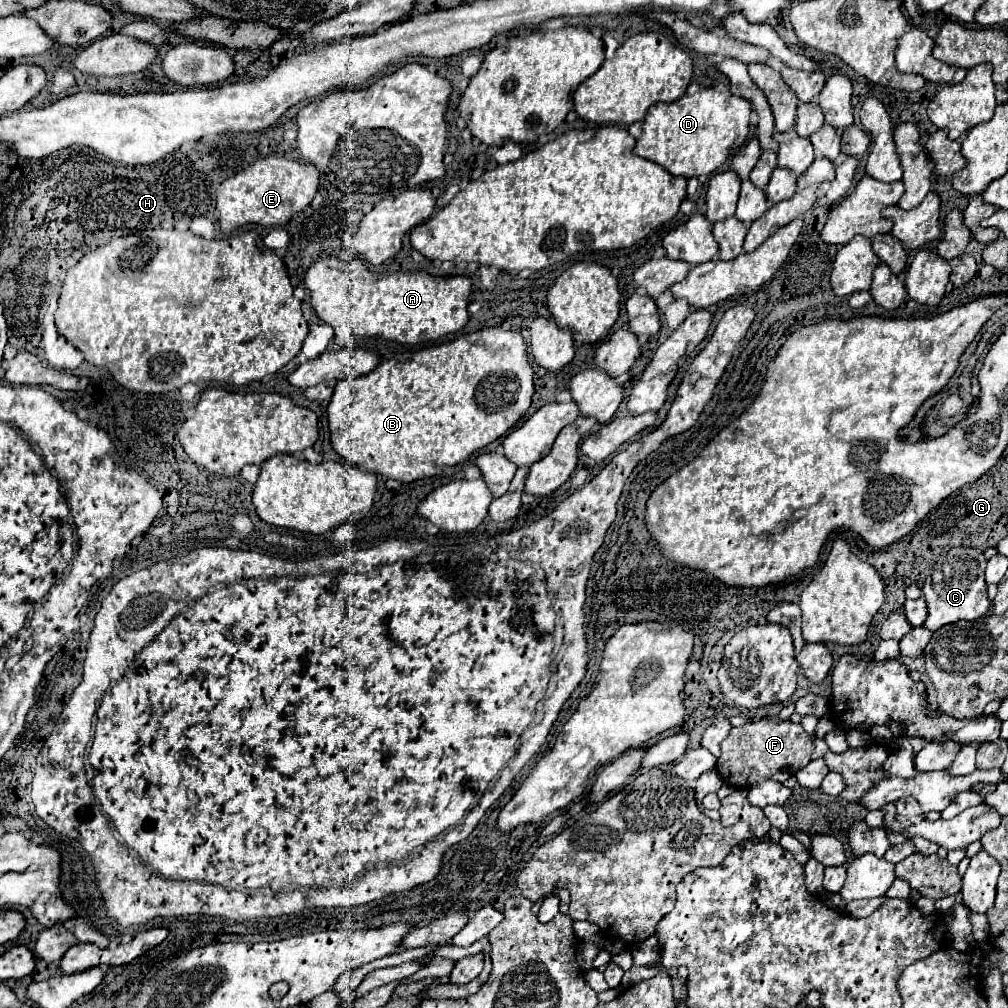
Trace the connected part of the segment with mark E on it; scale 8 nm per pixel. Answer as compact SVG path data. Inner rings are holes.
M285 157L259 159L217 187L219 227L229 235L249 223L263 227L285 225L297 211L303 211L313 201L317 187L319 171L309 163L289 161Z

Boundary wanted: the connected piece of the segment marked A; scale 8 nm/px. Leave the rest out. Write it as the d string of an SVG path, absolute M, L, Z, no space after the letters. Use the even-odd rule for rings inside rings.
M323 259L309 267L305 275L305 287L311 293L311 307L315 309L317 317L333 327L333 341L343 349L354 349L354 337L369 337L369 339L383 339L395 341L401 345L421 345L445 337L463 329L469 321L467 305L471 295L471 281L467 277L431 277L425 271L413 273L379 273L369 271L359 259L339 261L339 259Z

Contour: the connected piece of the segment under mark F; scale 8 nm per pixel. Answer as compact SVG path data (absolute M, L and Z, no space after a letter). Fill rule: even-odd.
M763 717L729 731L721 743L721 759L717 761L717 771L727 785L743 789L751 783L757 783L759 779L775 779L783 783L811 761L811 753L813 739L799 723Z

